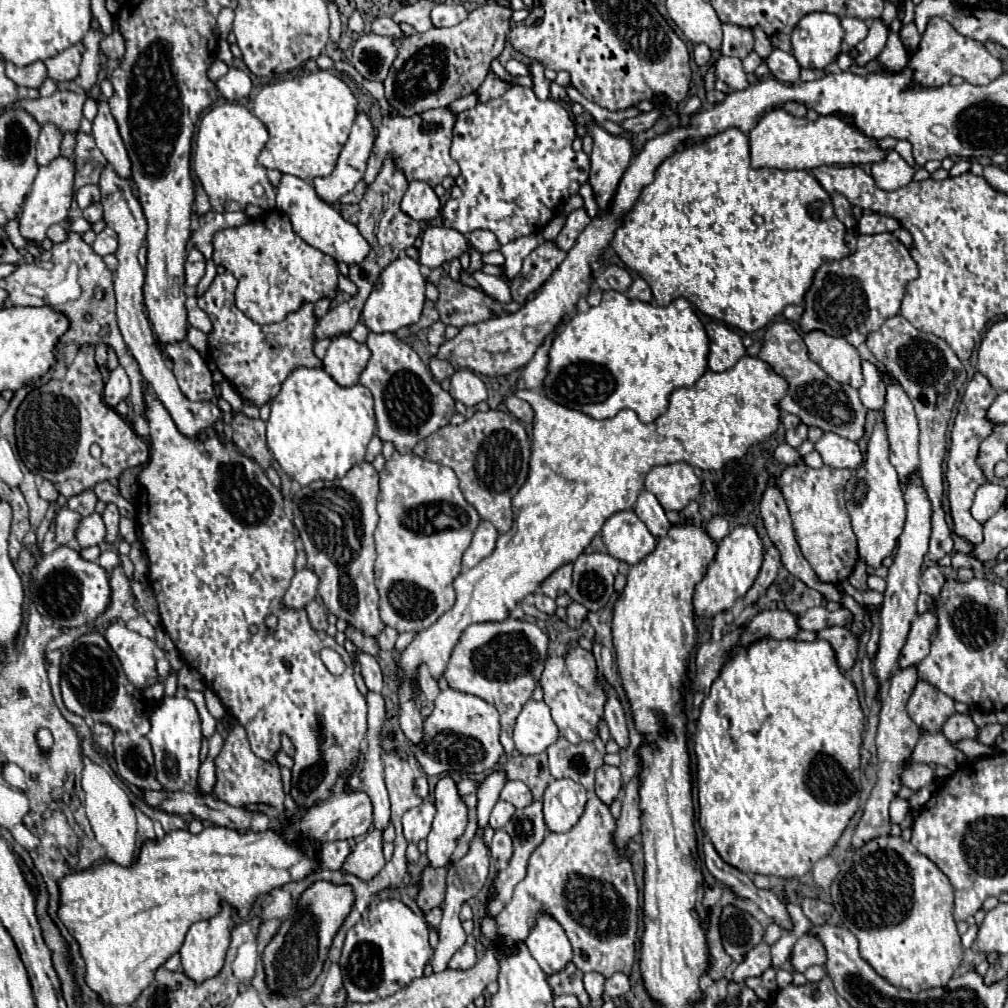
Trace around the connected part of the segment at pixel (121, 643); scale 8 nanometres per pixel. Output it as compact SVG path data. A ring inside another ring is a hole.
M112 623L104 631L104 637L118 655L130 683L134 683L138 689L146 689L156 683L158 679L154 659L156 643L152 639L142 637L140 633L134 633L120 623Z

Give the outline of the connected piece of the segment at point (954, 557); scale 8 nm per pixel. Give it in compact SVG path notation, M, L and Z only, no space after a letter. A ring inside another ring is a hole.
M953 553L951 555L951 566L954 569L971 568L975 572L987 570L984 563L963 553Z

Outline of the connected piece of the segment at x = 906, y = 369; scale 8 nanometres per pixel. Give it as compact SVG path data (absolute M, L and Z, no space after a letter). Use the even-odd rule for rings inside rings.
M902 315L886 319L878 331L872 331L868 335L866 345L878 359L878 363L884 365L900 381L902 389L916 409L916 417L920 423L920 477L932 505L932 537L928 557L938 563L942 557L950 555L954 547L952 531L946 525L942 511L942 461L946 455L948 421L958 399L958 391L966 381L966 369L944 339L914 329Z

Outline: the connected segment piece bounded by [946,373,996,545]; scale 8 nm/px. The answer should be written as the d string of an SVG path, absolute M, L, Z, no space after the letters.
M976 373L964 393L964 399L958 407L958 415L952 427L952 443L950 443L950 451L948 451L948 487L950 487L950 507L952 507L952 519L954 519L954 529L960 537L966 537L970 543L982 543L982 525L970 515L970 507L974 501L974 493L980 485L986 483L986 477L982 473L982 469L976 465L976 455L978 455L978 447L980 443L992 433L994 423L990 423L984 415L986 409L992 405L996 397L996 389L990 385L990 381L982 375Z

